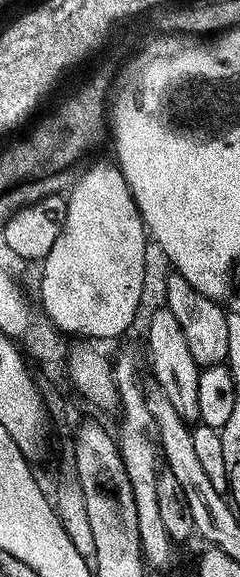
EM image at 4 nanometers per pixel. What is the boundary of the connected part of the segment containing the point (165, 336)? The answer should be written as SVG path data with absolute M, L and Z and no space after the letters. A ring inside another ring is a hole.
M165 305L159 306L149 319L149 328L145 331L145 343L149 346L149 367L153 370L153 379L159 390L165 394L167 402L183 422L193 425L201 418L199 413L199 377L202 368L191 357L190 346L183 335L182 326Z

